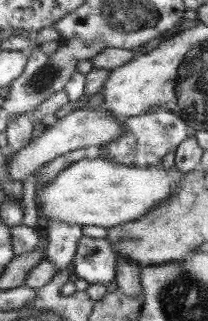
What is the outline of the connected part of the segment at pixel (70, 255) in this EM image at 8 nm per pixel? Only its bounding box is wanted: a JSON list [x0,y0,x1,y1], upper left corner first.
[45,220,82,271]

